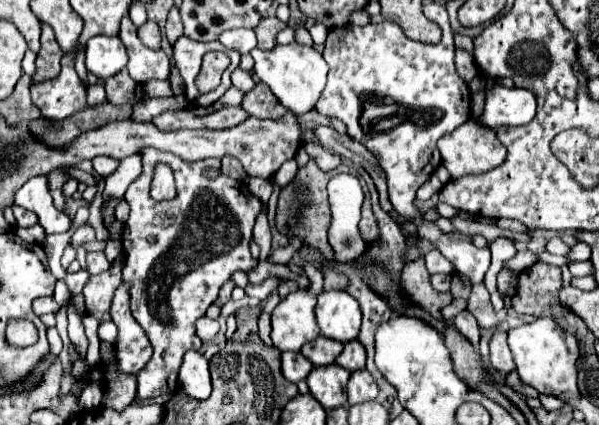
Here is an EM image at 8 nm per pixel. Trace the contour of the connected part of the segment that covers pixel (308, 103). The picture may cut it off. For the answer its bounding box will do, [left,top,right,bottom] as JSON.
[250,42,328,116]

